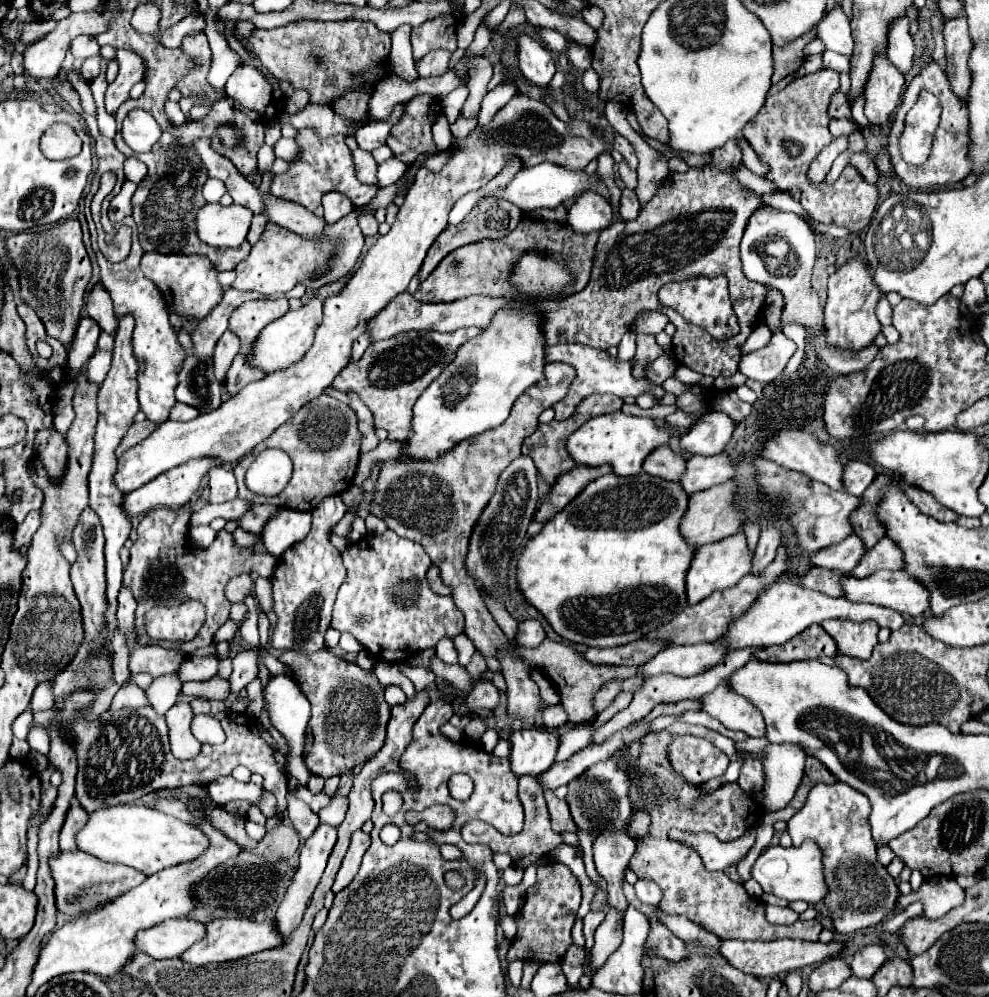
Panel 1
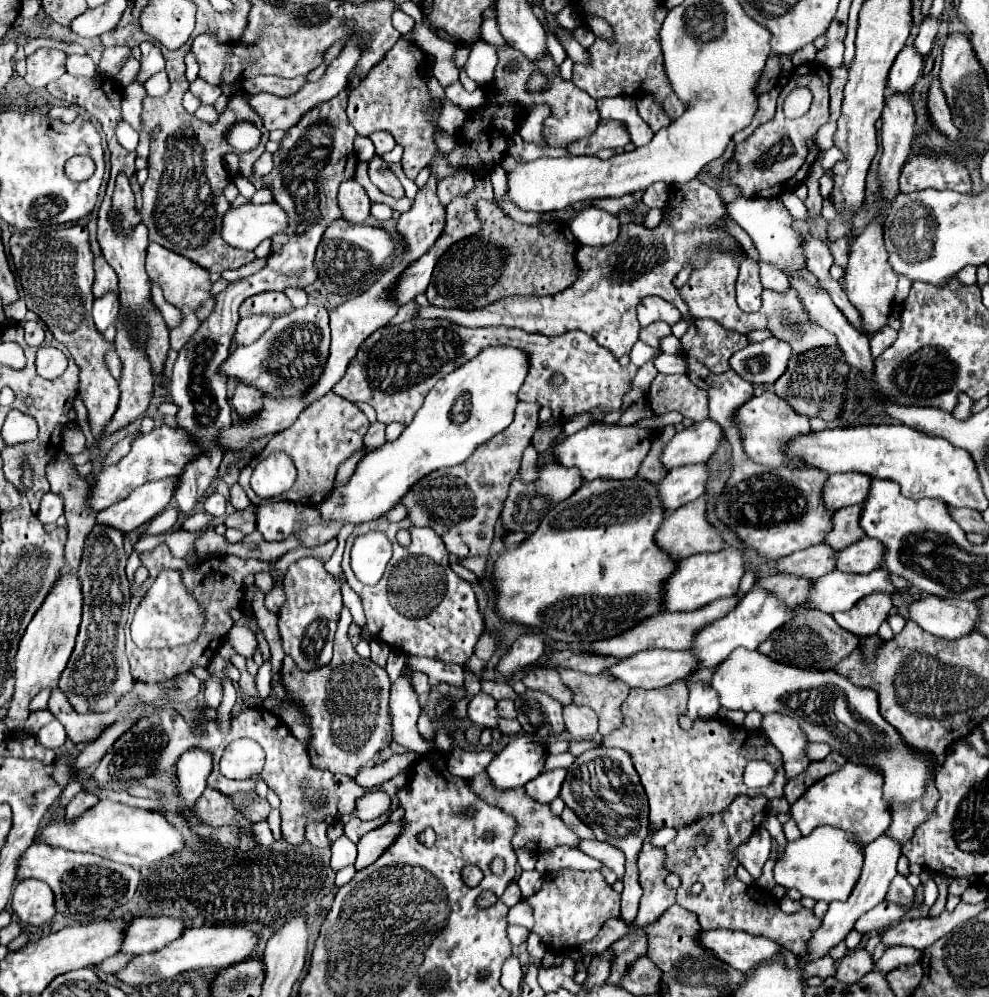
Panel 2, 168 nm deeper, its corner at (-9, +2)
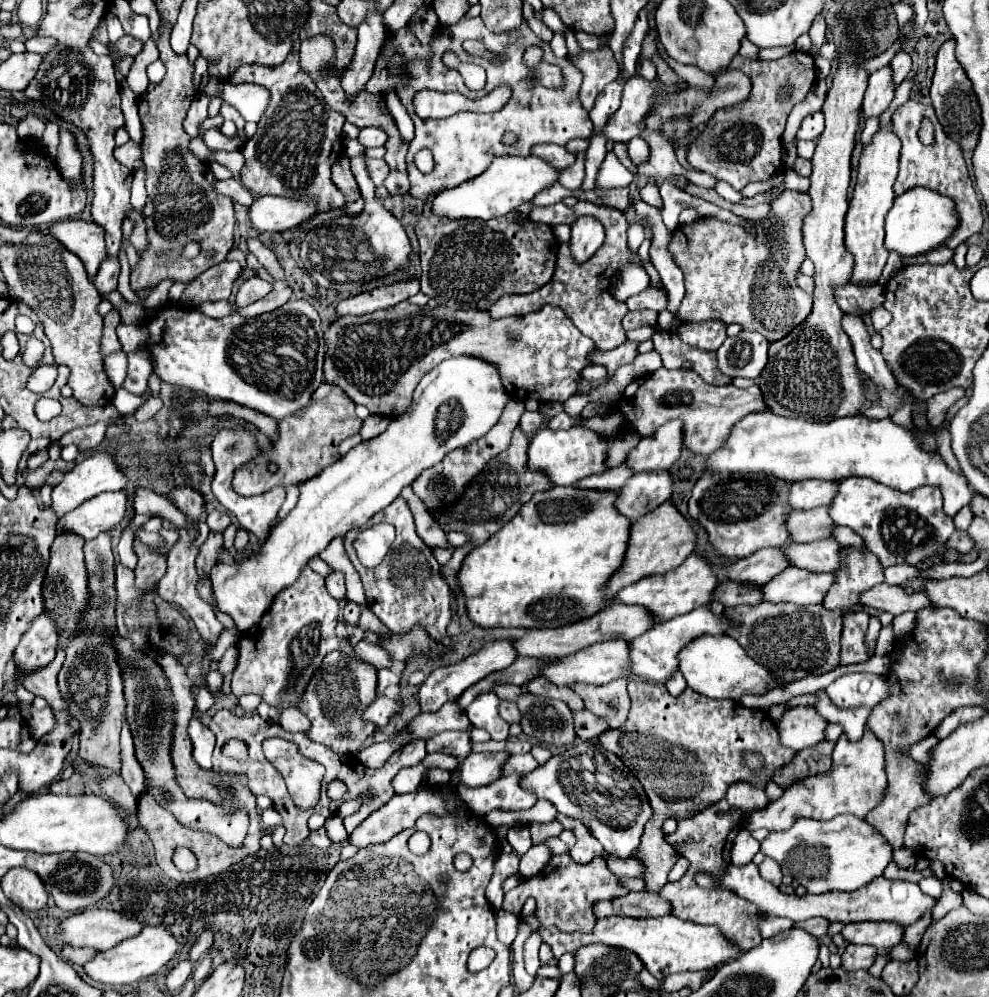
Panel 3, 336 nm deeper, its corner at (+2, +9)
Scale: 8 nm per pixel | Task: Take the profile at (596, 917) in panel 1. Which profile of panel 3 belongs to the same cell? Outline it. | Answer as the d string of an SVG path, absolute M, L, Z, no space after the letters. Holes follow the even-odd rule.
M674 915L668 917L648 917L648 919L632 919L632 917L606 917L598 919L596 927L590 933L562 933L556 927L538 929L542 941L548 943L558 959L566 951L576 951L590 943L604 943L610 947L624 947L630 949L640 957L644 967L658 979L664 981L670 973L680 971L704 971L720 967L722 963L736 959L740 955L740 947L730 943L728 937L716 925L698 925L692 921L676 919Z

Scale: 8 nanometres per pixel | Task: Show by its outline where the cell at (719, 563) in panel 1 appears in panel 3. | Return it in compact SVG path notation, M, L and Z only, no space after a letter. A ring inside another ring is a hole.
M692 553L674 571L666 571L662 575L650 575L646 579L640 579L638 583L624 587L616 597L620 603L626 603L626 605L644 605L654 615L654 619L658 623L662 623L662 621L684 615L696 607L710 603L716 587L718 587L718 577L712 571L710 563L704 557L698 557L696 553Z

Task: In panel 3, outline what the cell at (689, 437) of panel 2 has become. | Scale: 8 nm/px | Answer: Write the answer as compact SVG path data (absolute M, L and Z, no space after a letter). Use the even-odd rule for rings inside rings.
M672 419L658 427L652 435L642 437L640 443L628 453L626 463L638 471L670 469L684 449L684 427L680 419Z

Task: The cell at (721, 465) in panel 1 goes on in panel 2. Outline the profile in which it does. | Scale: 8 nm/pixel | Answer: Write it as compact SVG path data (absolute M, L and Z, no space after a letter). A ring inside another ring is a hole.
M705 464L681 466L669 470L667 476L657 484L663 510L673 512L703 496L707 478L709 478L709 470Z

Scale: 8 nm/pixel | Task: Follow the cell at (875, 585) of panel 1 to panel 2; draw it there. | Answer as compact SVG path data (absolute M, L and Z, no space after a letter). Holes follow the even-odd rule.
M877 568L869 574L845 574L833 570L811 582L811 596L805 600L805 606L833 614L839 610L849 610L857 600L875 590L897 594L889 582L887 570Z

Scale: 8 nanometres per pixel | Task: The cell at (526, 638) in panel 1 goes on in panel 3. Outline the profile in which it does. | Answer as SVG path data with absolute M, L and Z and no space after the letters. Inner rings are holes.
M500 639L500 641L490 641L490 643L486 643L478 653L470 655L468 659L464 659L464 661L460 661L460 663L456 663L456 665L440 667L440 669L432 671L432 673L428 675L428 679L424 681L424 685L420 687L420 691L418 691L418 701L420 701L422 711L430 711L430 713L432 713L432 711L438 711L446 701L460 697L464 689L468 689L470 685L478 683L478 681L484 679L486 675L510 667L516 657L518 657L518 655L516 655L516 651L514 651L512 641Z

